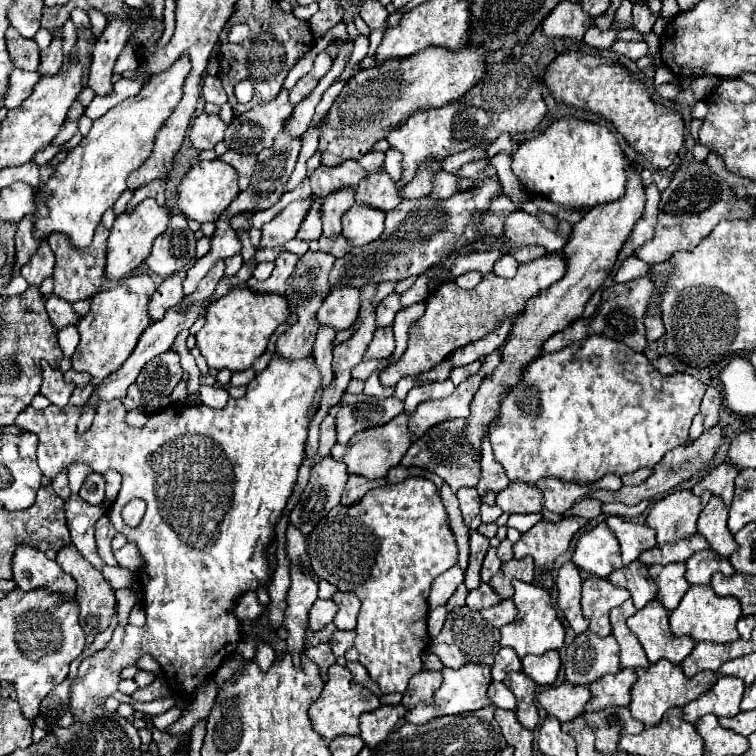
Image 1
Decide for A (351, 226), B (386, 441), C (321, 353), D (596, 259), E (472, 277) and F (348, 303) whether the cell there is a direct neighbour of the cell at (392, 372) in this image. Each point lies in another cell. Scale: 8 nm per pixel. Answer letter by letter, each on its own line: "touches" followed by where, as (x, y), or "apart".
A: apart
B: apart
C: apart
D: touches (551, 284)
E: touches (468, 288)
F: apart

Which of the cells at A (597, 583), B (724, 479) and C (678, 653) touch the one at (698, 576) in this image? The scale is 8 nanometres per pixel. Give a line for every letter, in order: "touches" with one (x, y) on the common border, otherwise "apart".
A: apart
B: apart
C: apart

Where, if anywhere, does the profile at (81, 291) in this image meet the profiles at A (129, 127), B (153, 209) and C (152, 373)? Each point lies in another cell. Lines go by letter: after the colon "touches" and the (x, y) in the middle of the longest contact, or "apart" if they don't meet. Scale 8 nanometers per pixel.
A: touches (70, 241)
B: touches (106, 256)
C: apart

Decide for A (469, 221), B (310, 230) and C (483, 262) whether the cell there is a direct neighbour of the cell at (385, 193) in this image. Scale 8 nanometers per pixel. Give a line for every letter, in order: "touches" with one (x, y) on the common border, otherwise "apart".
A: touches (395, 206)
B: apart
C: apart

